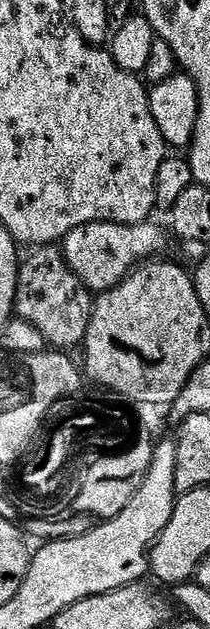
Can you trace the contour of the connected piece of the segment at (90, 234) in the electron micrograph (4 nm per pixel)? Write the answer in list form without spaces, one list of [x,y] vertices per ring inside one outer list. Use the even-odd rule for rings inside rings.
[[[154,221],[145,223],[89,223],[72,229],[64,240],[68,265],[92,293],[109,291],[121,283],[143,261],[153,260],[166,247],[165,226],[157,227]]]

